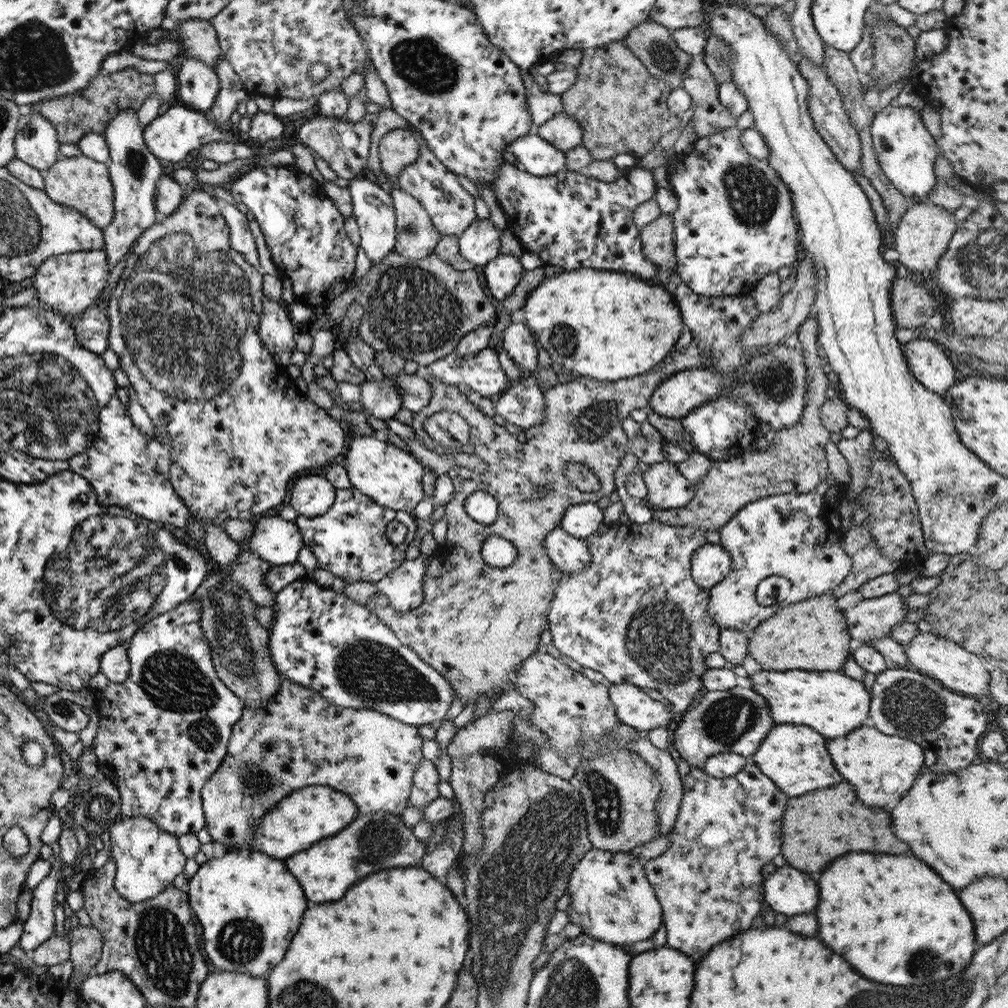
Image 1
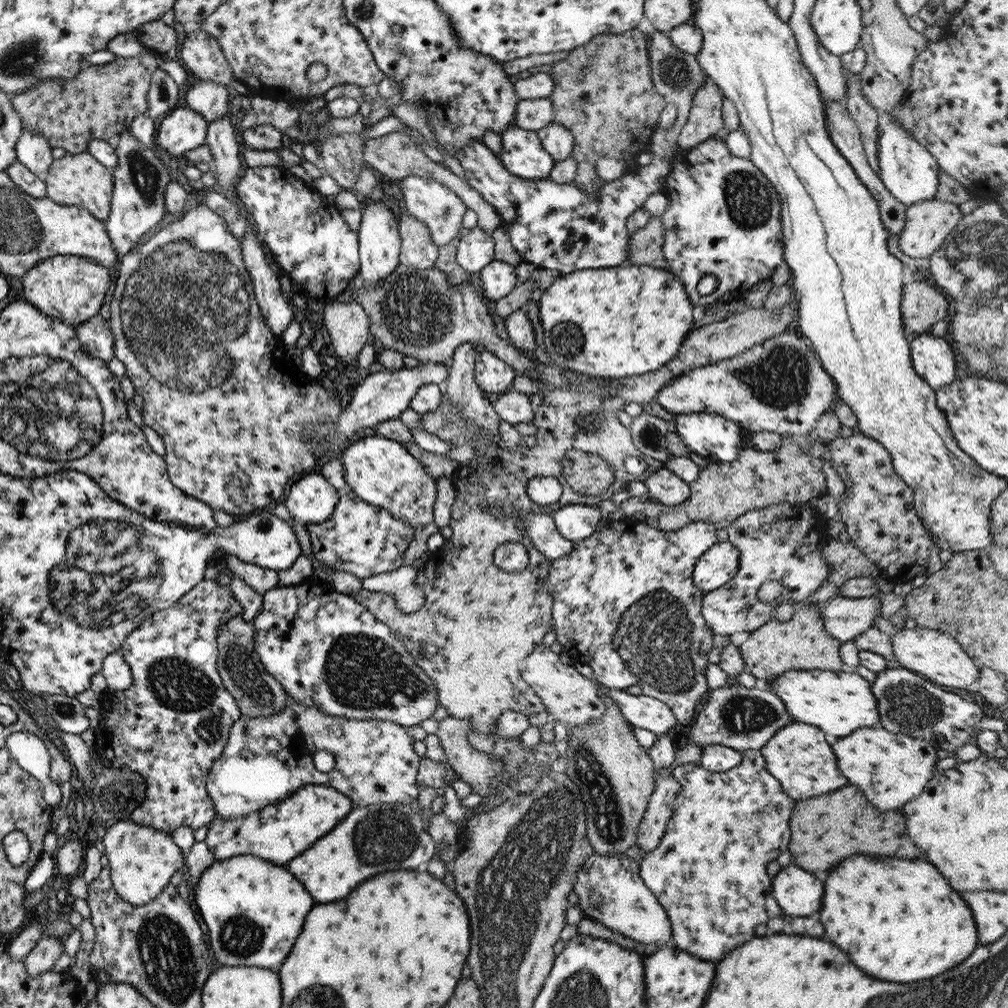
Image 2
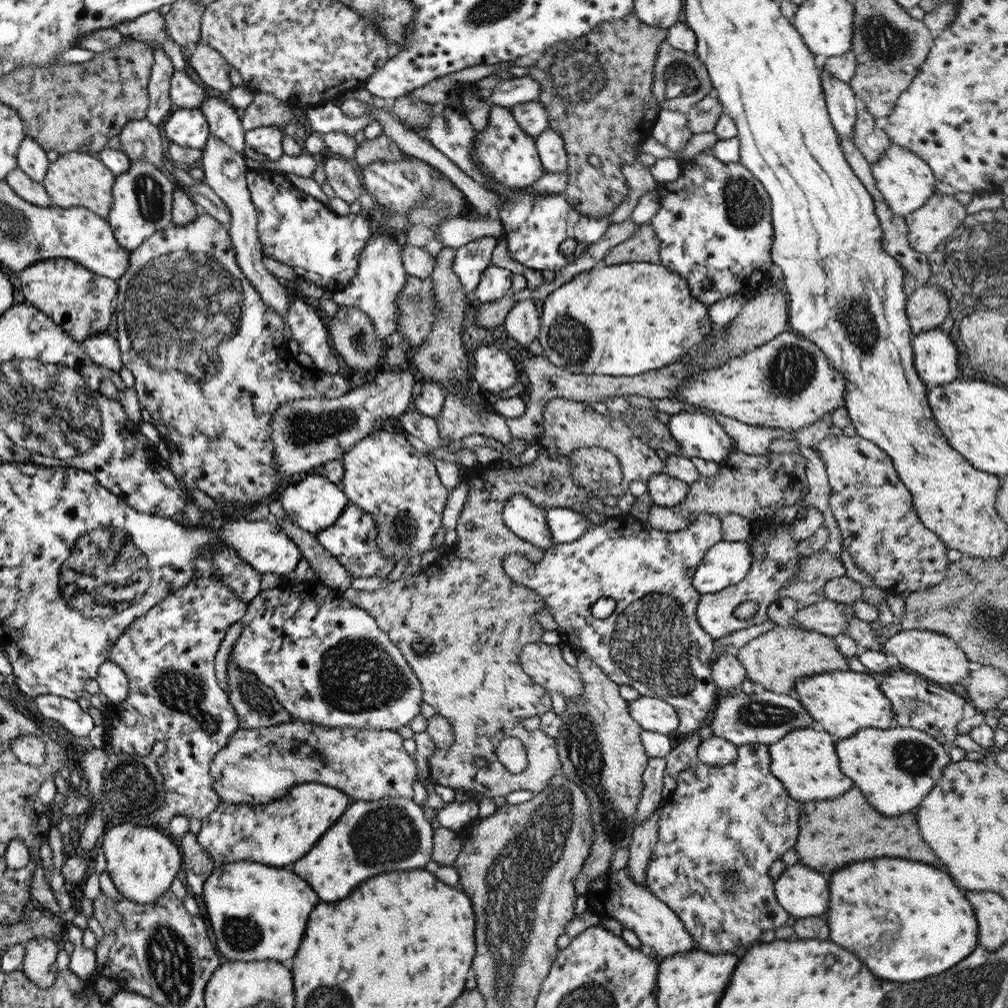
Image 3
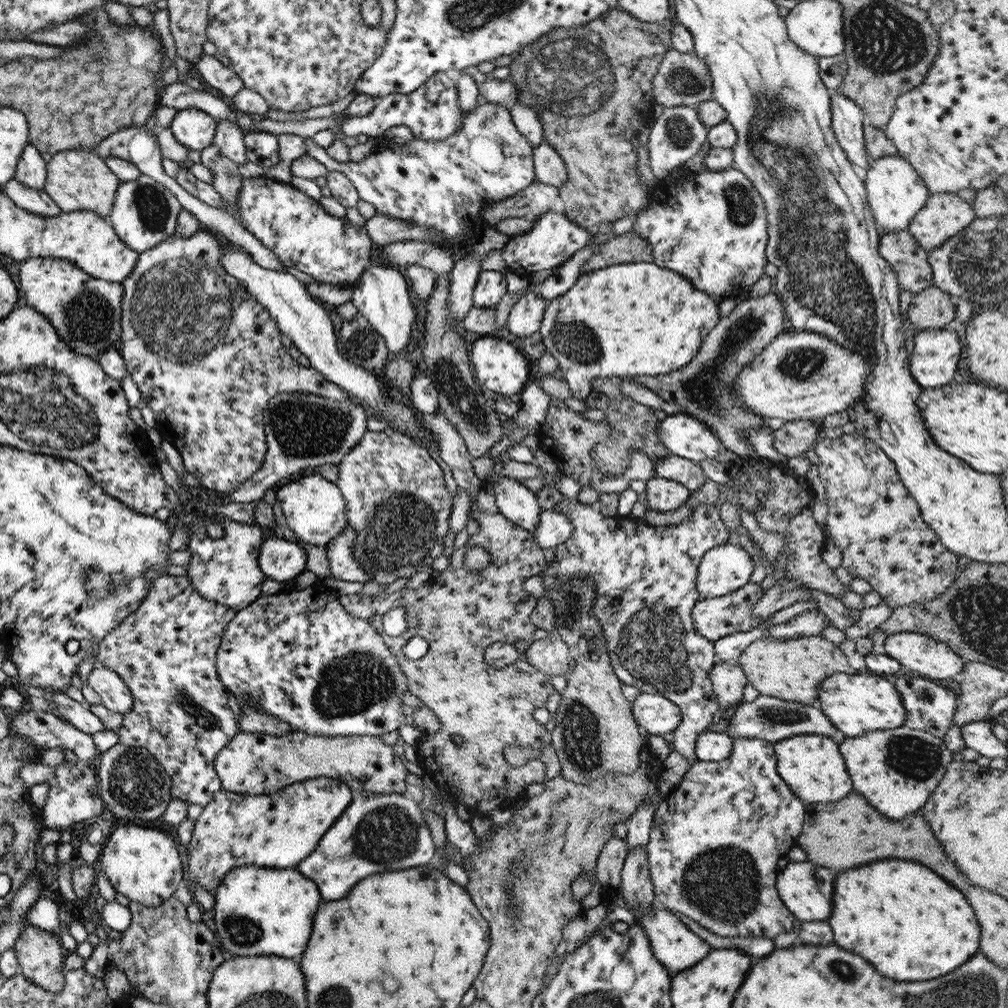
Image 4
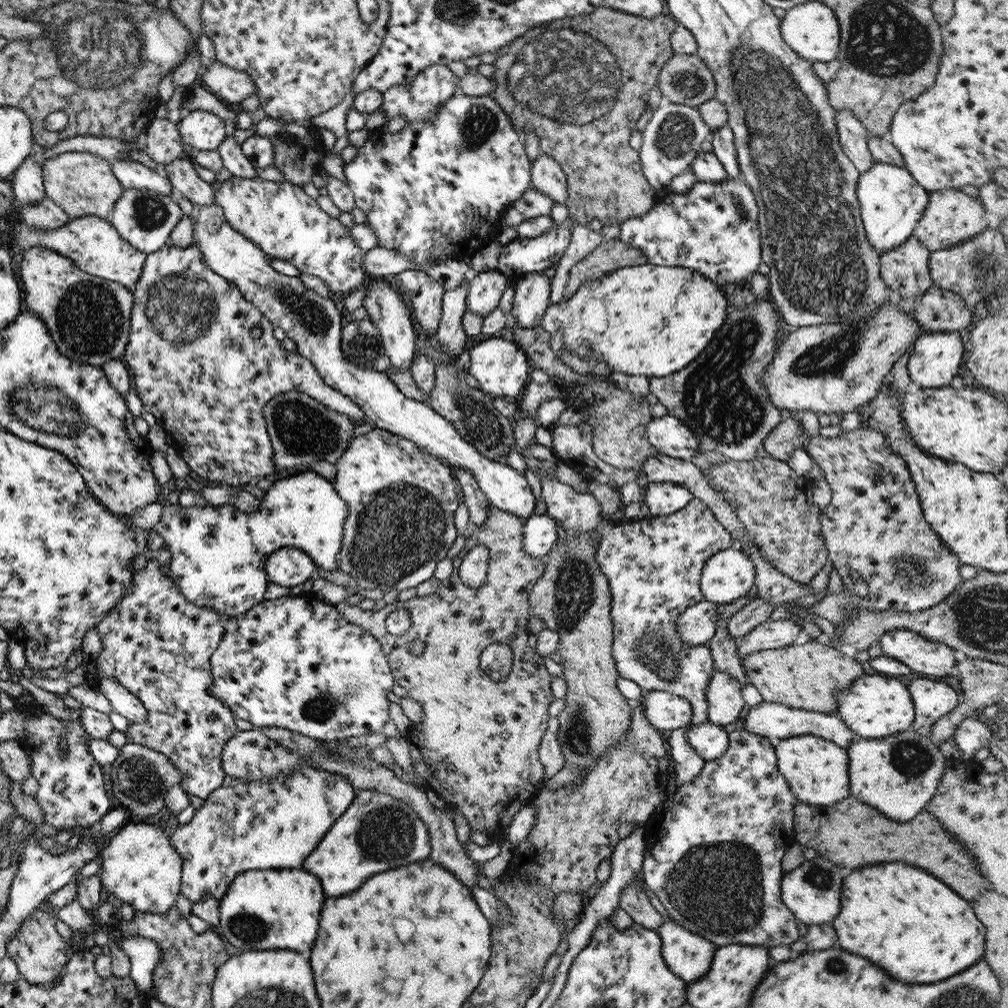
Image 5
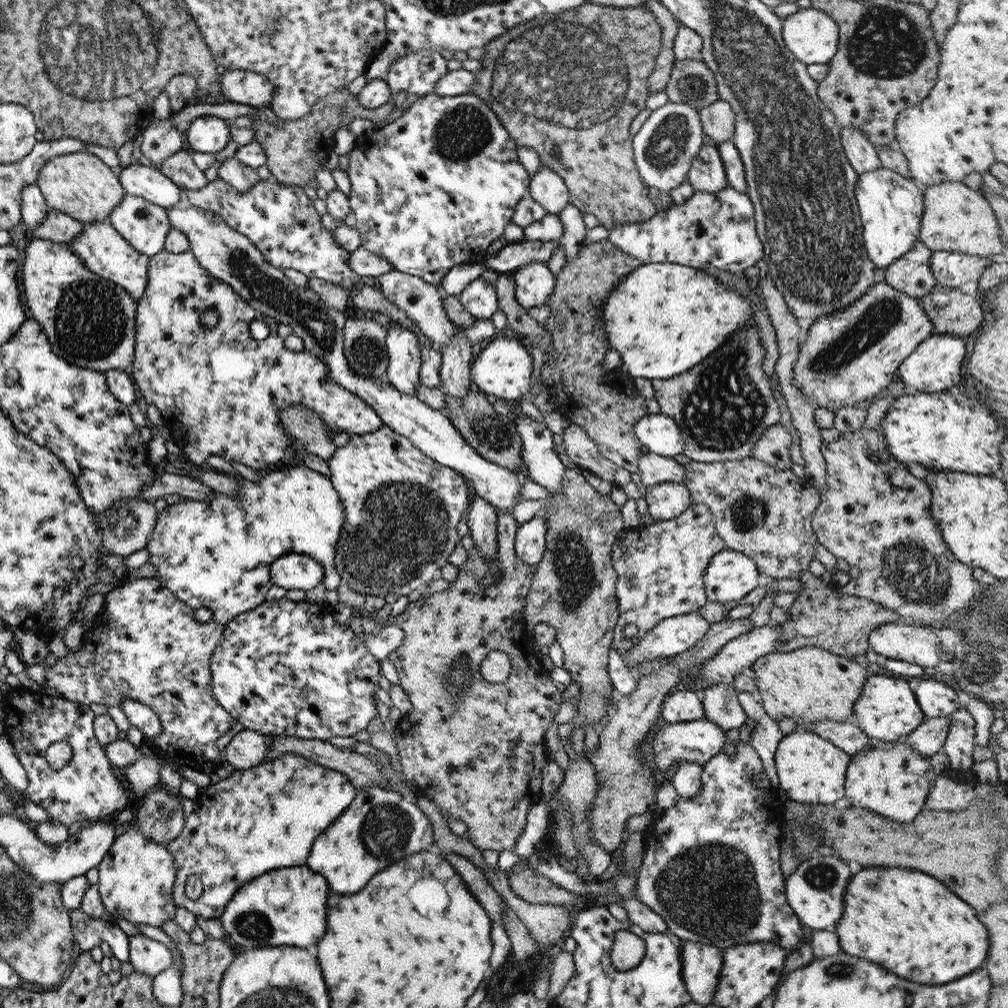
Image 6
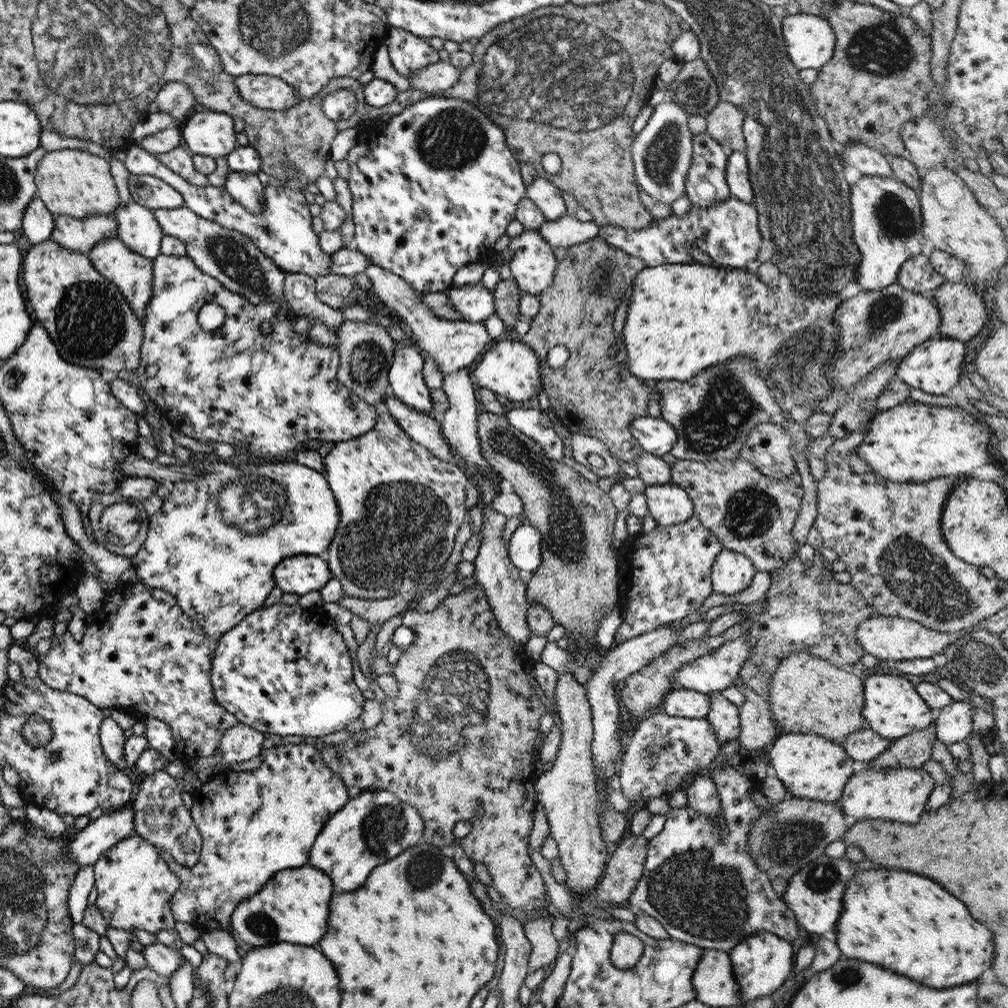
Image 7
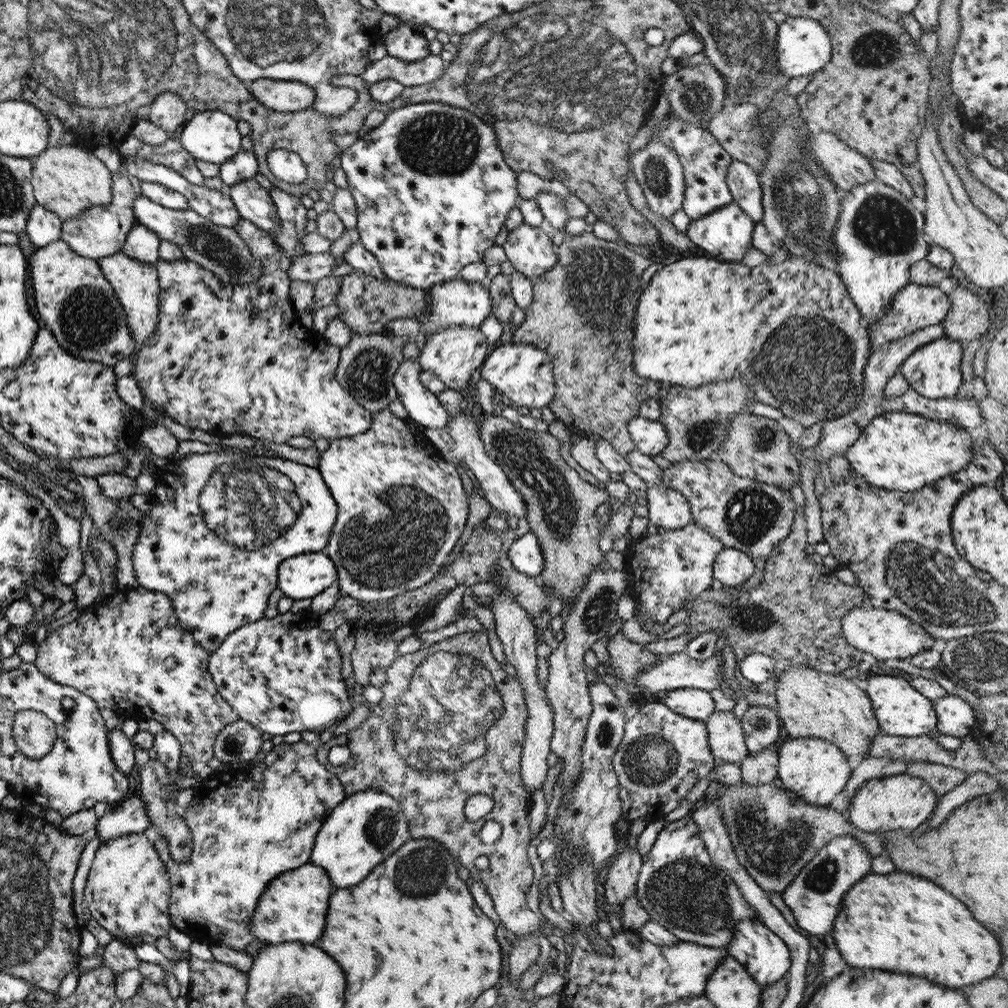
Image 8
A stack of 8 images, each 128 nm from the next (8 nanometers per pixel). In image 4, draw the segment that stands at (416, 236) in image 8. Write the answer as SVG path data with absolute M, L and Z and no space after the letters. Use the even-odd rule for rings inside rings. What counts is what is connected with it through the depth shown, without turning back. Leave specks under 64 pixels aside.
M482 100L471 112L462 112L461 128L445 140L419 140L414 138L409 144L395 144L379 136L378 148L359 162L335 162L321 154L318 146L304 138L306 154L320 160L328 171L344 174L355 187L358 197L373 205L375 214L398 218L408 223L421 225L444 234L444 240L458 241L465 238L467 230L476 230L477 238L489 227L482 221L481 207L487 201L503 200L514 195L534 180L532 146L519 134L513 124L508 108Z

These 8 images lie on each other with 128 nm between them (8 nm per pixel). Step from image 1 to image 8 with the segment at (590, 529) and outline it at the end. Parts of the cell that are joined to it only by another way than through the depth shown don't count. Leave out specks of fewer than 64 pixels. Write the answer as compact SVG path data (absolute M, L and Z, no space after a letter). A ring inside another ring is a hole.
M529 530L522 536L510 541L506 555L517 572L537 578L543 568L543 555L536 536Z

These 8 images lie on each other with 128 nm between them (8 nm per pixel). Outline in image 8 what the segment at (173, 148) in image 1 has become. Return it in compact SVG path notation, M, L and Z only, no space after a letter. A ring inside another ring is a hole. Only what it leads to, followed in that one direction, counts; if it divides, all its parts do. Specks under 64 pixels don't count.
M197 111L188 115L185 123L175 134L180 145L195 159L219 166L240 151L239 141L242 137L235 126L236 120L223 111Z

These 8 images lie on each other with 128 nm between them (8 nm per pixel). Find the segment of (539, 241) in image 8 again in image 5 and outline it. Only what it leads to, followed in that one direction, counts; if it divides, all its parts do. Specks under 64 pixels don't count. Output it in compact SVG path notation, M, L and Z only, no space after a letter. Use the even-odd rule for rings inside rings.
M531 272L513 282L511 316L514 324L529 329L538 326L549 305L551 282L542 272Z

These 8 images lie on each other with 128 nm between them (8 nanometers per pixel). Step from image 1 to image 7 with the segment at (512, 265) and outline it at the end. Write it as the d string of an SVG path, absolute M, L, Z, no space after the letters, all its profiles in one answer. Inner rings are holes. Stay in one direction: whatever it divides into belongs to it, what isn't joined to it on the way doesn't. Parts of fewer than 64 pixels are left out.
M480 282L451 287L446 290L449 304L457 310L461 320L470 323L483 322L494 313L494 300L490 290Z

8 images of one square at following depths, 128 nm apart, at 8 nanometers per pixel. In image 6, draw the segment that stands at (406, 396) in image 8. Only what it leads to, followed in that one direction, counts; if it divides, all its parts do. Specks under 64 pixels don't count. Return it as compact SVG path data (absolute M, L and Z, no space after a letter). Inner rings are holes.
M396 323L392 325L386 328L385 352L388 356L388 365L383 379L399 392L414 396L414 388L420 384L418 340L413 333L395 326Z

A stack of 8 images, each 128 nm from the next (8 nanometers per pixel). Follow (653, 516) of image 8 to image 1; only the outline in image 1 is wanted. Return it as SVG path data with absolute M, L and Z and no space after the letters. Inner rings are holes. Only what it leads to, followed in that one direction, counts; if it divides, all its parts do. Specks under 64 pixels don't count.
M664 460L641 468L646 486L645 503L649 507L678 511L694 495L695 485L689 482L672 462Z

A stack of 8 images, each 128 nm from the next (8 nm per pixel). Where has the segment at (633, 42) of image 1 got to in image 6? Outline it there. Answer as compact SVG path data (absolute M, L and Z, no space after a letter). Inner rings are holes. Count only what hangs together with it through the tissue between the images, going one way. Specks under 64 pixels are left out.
M675 60L665 96L675 103L687 103L697 111L718 99L712 70L701 60Z

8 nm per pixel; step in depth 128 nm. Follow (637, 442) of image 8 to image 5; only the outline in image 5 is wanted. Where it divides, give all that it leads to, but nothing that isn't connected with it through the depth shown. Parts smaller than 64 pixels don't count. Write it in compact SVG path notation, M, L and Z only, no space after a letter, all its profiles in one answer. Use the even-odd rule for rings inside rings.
M673 416L651 418L644 434L644 440L649 441L659 454L689 461L700 453L699 441L695 435Z

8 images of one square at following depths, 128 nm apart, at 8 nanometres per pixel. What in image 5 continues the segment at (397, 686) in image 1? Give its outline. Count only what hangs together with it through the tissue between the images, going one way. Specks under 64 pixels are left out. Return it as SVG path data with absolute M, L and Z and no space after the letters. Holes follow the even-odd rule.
M290 594L281 598L261 599L245 612L229 617L219 644L210 656L210 673L212 678L212 694L225 703L225 706L227 706L235 718L247 720L254 728L262 726L277 727L290 730L291 732L298 732L303 736L308 736L322 742L334 742L335 740L341 741L342 739L349 738L349 736L356 736L362 739L367 734L380 732L383 724L389 718L387 706L389 706L390 701L387 699L387 694L391 692L394 678L386 656L381 650L379 641L360 626L347 622L343 615L337 612L333 604L322 600L313 600L309 596L299 598L299 595L293 597Z

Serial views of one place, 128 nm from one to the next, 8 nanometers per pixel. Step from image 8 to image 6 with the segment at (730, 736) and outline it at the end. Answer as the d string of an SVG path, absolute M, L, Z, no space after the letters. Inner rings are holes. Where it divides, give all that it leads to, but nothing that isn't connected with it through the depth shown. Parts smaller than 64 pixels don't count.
M719 683L700 691L700 703L704 716L714 722L724 732L730 728L739 728L746 714L739 704L733 684Z

